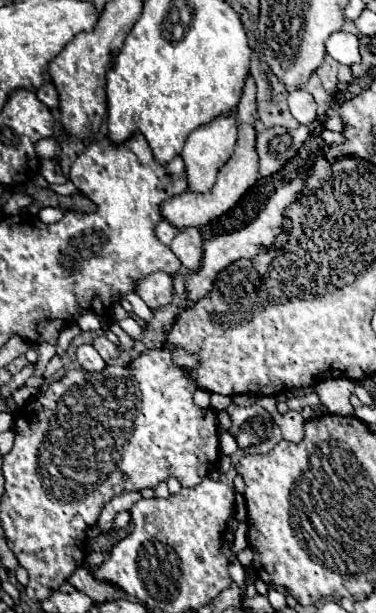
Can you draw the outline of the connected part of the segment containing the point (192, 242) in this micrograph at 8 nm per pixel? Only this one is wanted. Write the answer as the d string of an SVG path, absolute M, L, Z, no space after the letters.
M183 228L169 244L171 252L187 270L197 270L201 262L201 232L199 228Z

